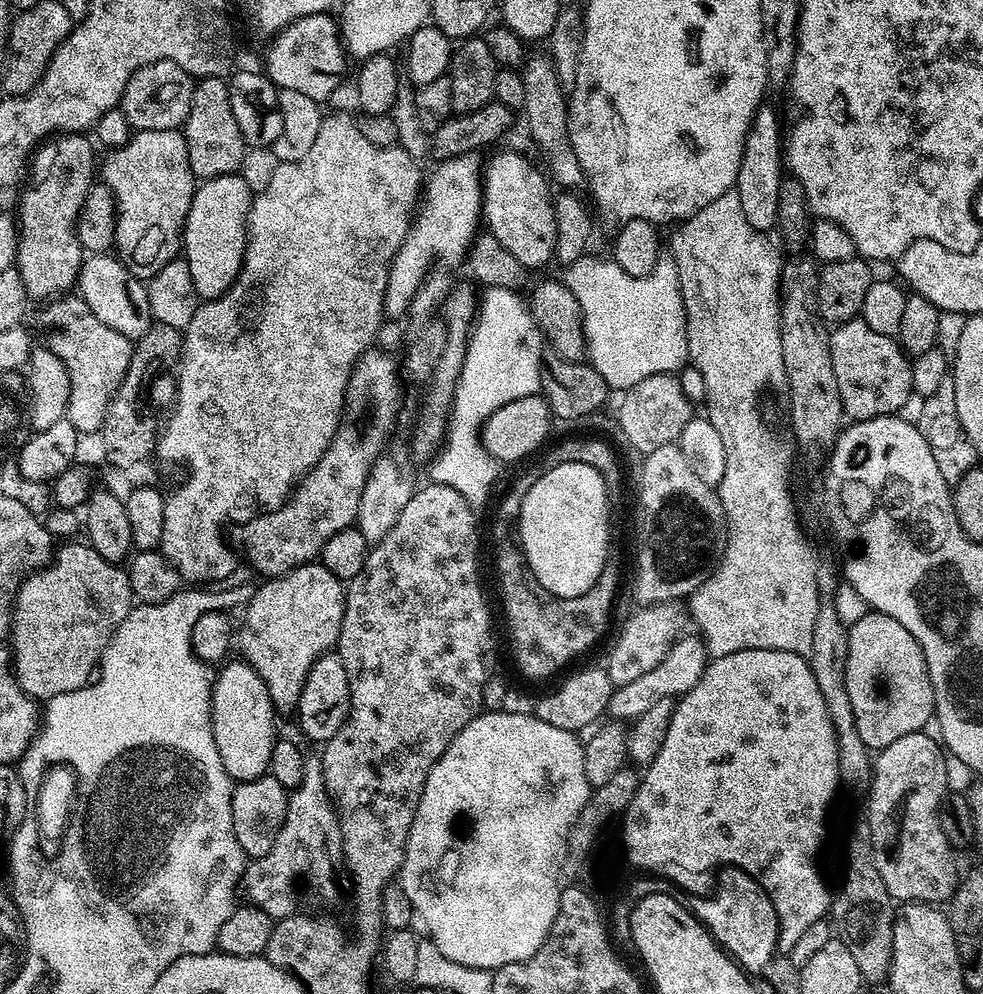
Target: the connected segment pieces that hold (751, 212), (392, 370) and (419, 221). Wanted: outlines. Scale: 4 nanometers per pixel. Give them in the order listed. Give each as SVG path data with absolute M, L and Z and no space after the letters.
M764 102L750 122L734 189L738 194L746 222L750 222L754 230L768 234L771 233L771 228L773 231L777 227L780 218L780 187L784 185L785 179L786 161L782 147L780 118L768 102Z
M369 350L360 355L356 365L352 368L352 377L348 379L348 391L346 400L349 405L360 408L368 399L372 399L372 421L364 428L361 434L354 425L345 423L336 431L336 436L326 454L310 469L306 475L300 477L299 484L292 489L288 501L278 510L273 512L261 512L245 519L236 529L230 532L230 544L242 557L243 563L252 569L253 573L261 577L271 578L281 576L289 572L291 568L297 568L303 564L311 564L320 555L320 551L338 534L338 530L346 530L356 523L358 514L358 502L362 498L362 490L366 486L366 478L370 470L376 464L376 460L385 451L384 439L392 428L392 419L400 408L400 376L396 373L396 360L387 356L384 352Z
M475 152L455 156L449 160L439 161L432 172L432 177L427 177L426 187L422 192L422 203L415 213L414 219L408 226L408 233L388 266L388 281L386 282L386 294L384 295L384 315L400 316L412 307L412 299L416 297L416 291L423 288L426 277L433 271L434 266L441 260L444 264L456 264L465 259L468 247L478 235L478 229L482 224L482 209L484 206L484 182L482 179L482 160Z

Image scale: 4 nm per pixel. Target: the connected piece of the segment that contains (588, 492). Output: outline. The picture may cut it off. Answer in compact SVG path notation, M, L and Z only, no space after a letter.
M562 462L546 469L522 502L519 547L528 569L550 594L578 598L598 582L608 551L608 499L602 474L585 462Z

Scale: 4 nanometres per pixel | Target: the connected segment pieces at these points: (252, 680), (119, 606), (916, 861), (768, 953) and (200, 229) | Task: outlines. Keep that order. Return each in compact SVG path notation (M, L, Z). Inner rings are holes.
M229 659L219 671L212 681L214 746L218 746L222 766L226 766L226 774L233 781L253 780L268 772L271 751L278 739L278 713L272 704L270 690L266 690L266 682L262 682L262 678L258 678L258 674L243 659Z
M68 542L64 549L57 551L53 555L51 561L42 568L36 569L30 576L25 576L24 581L20 584L20 590L14 597L14 607L12 610L12 630L10 633L10 651L12 654L12 663L16 674L16 681L22 686L22 690L33 700L37 702L47 702L50 698L54 698L63 692L73 692L79 688L83 688L85 684L93 679L94 673L97 671L100 657L108 648L112 635L118 630L118 626L128 617L128 612L134 606L134 597L132 587L128 581L128 573L120 564L111 564L106 558L102 558L102 554L94 551L91 544L81 542L81 544L72 544L76 542Z
M927 731L906 734L875 753L871 761L871 781L866 788L868 791L866 815L873 839L873 862L882 876L883 885L889 891L891 899L896 902L940 906L952 899L962 876L959 871L956 873L956 860L952 857L954 849L946 834L942 834L940 825L940 803L948 792L944 761L946 752L935 735L932 735L933 737L928 735Z
M725 865L717 875L716 892L712 896L694 896L687 900L686 907L746 972L760 974L777 953L777 912L766 892L741 868Z
M239 174L205 180L197 187L184 223L182 259L190 266L190 278L194 278L194 290L201 301L217 300L236 283L244 265L244 251L248 245L248 215L252 209L253 199L254 194L250 186L246 186L244 177Z

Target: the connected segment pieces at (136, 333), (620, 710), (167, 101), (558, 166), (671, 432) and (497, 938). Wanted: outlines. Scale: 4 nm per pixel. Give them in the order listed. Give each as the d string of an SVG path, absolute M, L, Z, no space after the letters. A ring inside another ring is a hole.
M85 255L84 264L80 268L78 294L101 322L106 322L106 326L118 330L118 334L126 334L130 341L139 340L154 322L147 283L130 274L130 270L126 270L124 263L115 255Z
M681 635L666 654L666 658L662 658L662 662L654 666L654 670L646 670L642 678L634 678L634 682L621 684L613 691L607 711L607 715L613 721L631 722L646 710L650 710L654 702L679 698L696 685L698 678L702 678L705 668L708 667L710 657L708 649L704 647L703 639L699 635L691 635Z
M169 60L142 66L126 82L118 108L136 130L170 130L180 128L190 114L190 98L194 98L194 77L182 66Z
M547 54L529 55L522 65L522 75L526 86L526 102L522 115L528 119L528 132L532 135L533 142L540 147L545 162L548 163L547 175L553 185L561 184L559 186L561 189L576 190L579 184L581 187L585 183L584 171L570 146L568 96L564 87L558 82L558 74L554 74L551 56Z
M675 375L651 376L623 393L624 401L620 404L620 432L628 439L628 444L639 454L647 454L658 450L658 446L675 444L682 434L683 427L694 417L692 401L682 394L682 386Z
M481 711L470 723L450 742L450 746L434 762L430 774L426 778L426 786L422 790L422 798L418 802L418 810L414 814L414 822L408 831L408 841L404 847L404 860L400 864L398 883L400 888L410 898L413 913L424 923L427 939L432 941L450 962L462 962L462 966L474 966L495 970L522 962L530 958L542 946L542 942L548 937L550 926L558 914L558 887L562 872L562 865L568 850L568 835L578 818L582 814L582 806L586 806L588 797L594 789L586 778L584 766L584 744L581 737L575 732L558 730L558 726L550 726L542 722L534 714L528 716L524 712Z

